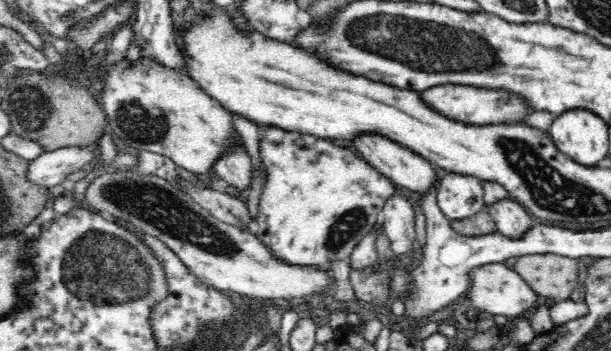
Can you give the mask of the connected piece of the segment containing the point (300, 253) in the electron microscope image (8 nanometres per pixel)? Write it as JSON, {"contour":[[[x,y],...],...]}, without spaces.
{"contour":[[[258,126],[258,130],[260,158],[266,174],[256,218],[258,229],[254,235],[272,248],[274,256],[294,265],[312,265],[326,270],[330,260],[350,257],[362,237],[381,220],[386,201],[397,195],[398,187],[351,148],[274,126]]]}

